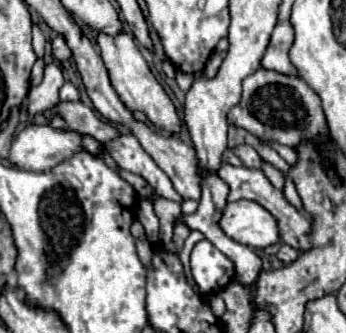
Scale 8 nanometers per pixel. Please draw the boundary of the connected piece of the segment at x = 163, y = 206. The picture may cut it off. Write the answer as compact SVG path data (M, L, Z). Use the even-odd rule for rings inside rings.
M159 198L153 203L154 212L160 218L160 242L168 244L172 240L172 228L182 216L182 202Z

